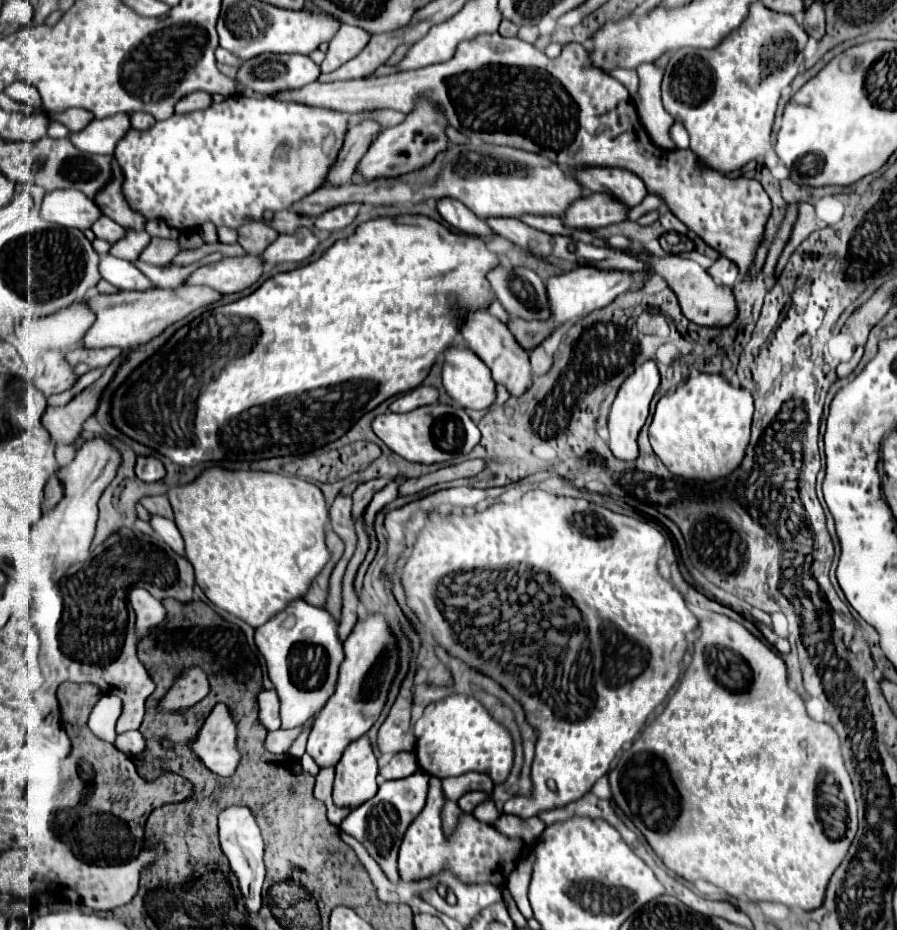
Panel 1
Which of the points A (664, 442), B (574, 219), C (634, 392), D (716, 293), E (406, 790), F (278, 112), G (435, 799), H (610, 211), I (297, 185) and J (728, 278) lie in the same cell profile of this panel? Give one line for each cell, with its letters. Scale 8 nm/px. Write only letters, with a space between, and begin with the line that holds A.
A
B H
C
D
E
F I
G
J

